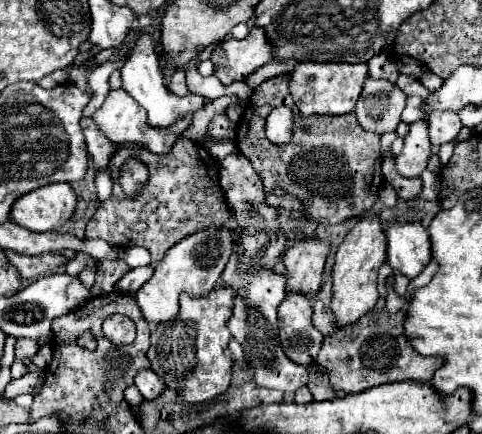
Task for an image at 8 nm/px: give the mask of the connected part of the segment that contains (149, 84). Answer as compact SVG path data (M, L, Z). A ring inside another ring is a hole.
M141 36L137 46L131 50L127 64L121 68L121 76L123 76L123 88L147 110L147 122L153 128L167 128L173 126L173 122L177 122L183 114L193 114L195 110L199 110L205 104L205 98L195 96L195 94L187 94L187 96L175 96L173 92L169 92L169 88L165 86L163 80L163 70L161 70L161 62L159 56L155 54L155 40L151 36Z

